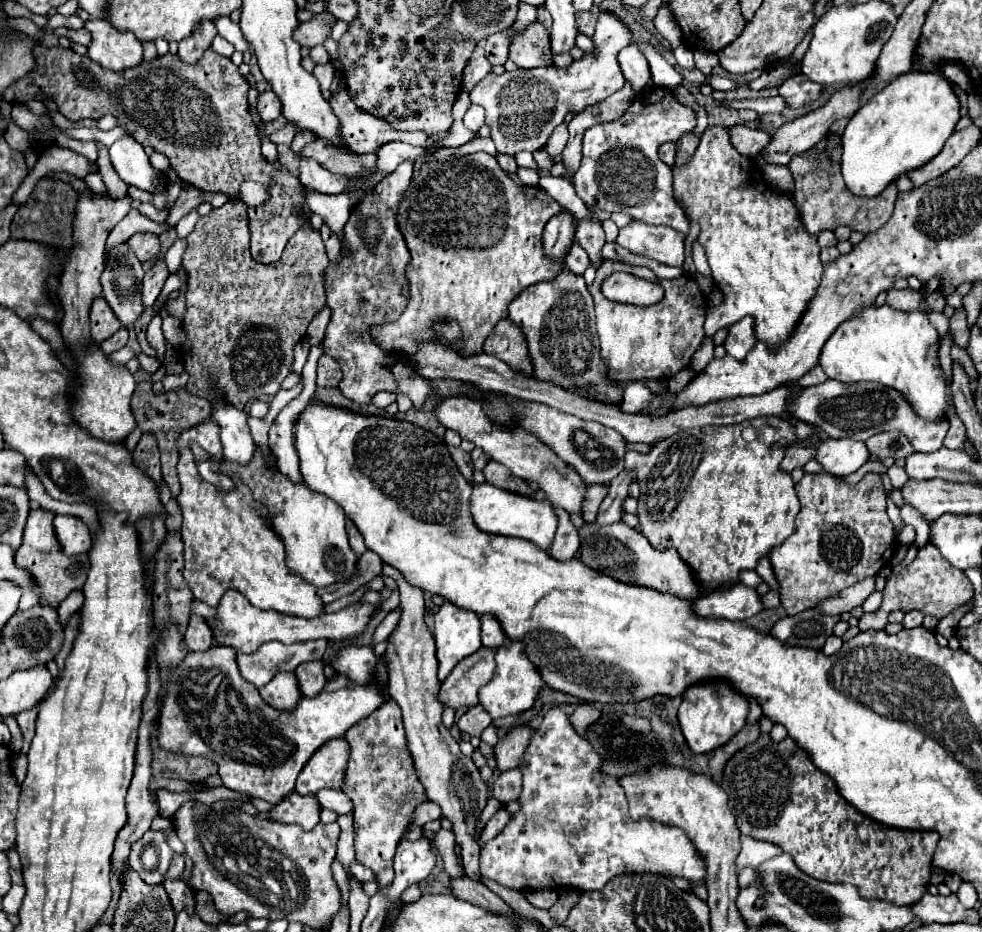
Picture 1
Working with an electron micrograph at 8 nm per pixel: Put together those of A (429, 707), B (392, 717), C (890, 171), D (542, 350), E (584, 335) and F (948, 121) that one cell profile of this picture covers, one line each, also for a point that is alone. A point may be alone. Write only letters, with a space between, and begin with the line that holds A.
A
B
C F
D E

